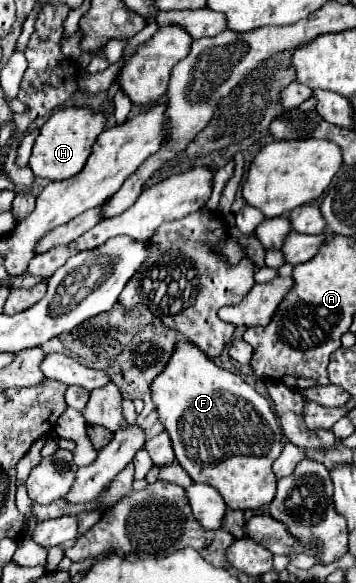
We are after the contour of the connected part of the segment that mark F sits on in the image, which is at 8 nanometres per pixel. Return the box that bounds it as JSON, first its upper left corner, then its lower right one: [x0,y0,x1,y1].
[152,342,282,510]

